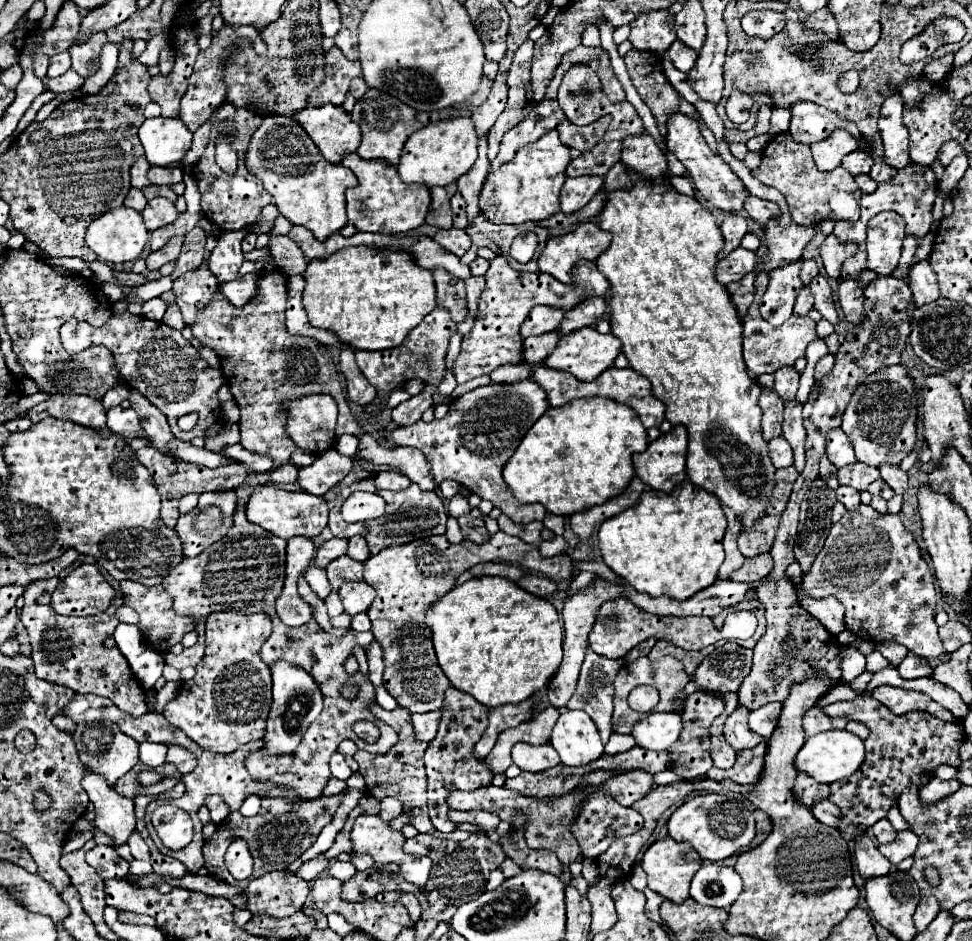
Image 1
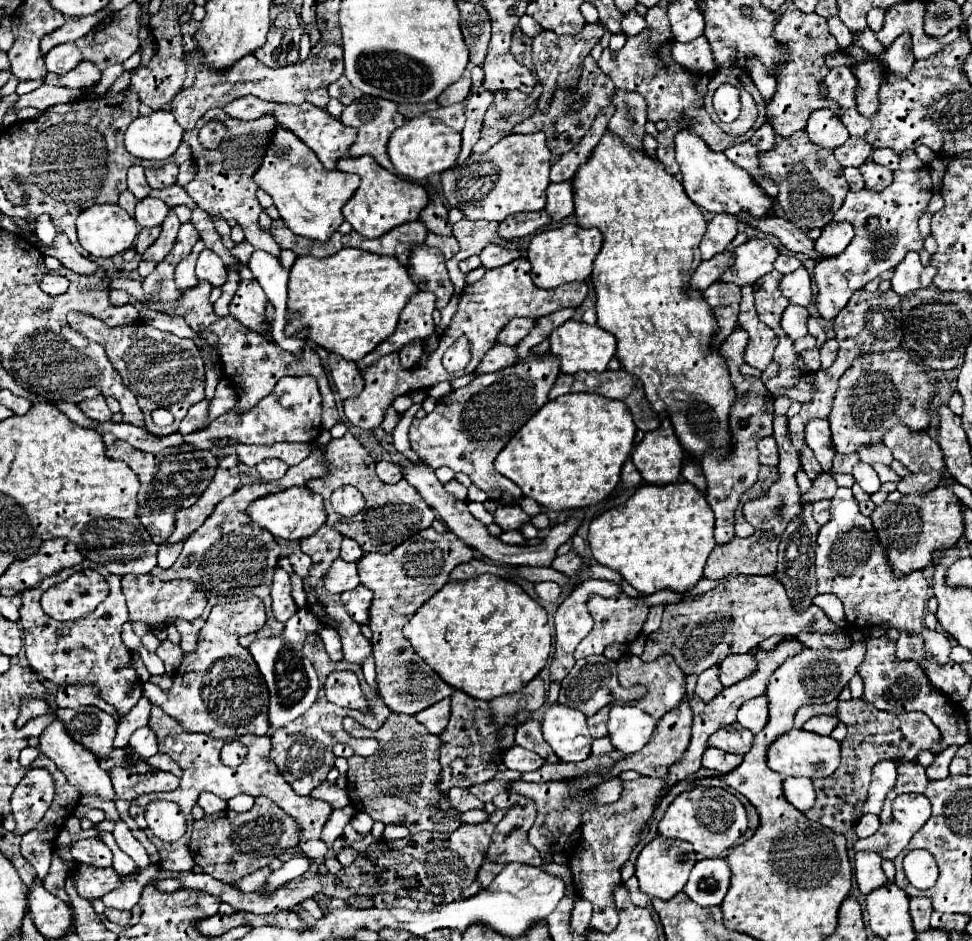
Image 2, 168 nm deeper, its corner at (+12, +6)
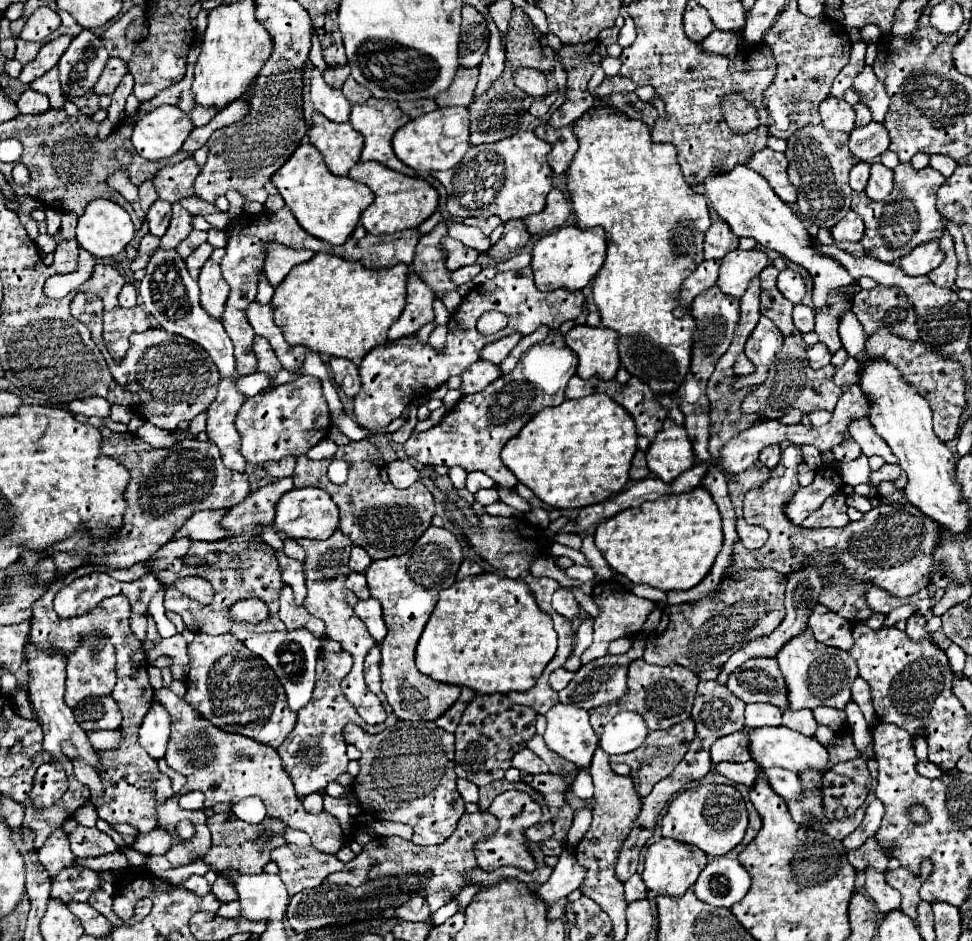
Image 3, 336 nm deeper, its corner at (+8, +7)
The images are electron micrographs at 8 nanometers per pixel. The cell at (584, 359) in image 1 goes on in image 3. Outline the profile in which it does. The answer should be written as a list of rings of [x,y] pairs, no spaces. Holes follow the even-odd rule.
[[[577,324],[565,334],[565,342],[579,356],[577,374],[581,378],[615,378],[619,368],[619,352],[617,334],[613,330]]]

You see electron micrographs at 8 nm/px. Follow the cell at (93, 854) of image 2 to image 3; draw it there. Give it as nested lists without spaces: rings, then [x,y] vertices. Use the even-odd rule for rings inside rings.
[[[81,824],[69,834],[69,842],[71,842],[71,852],[81,858],[101,856],[117,850],[117,844],[107,834],[103,834],[97,828],[87,828]]]

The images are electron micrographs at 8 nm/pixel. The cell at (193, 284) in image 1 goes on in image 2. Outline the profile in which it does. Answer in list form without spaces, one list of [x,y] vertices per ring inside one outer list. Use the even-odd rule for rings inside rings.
[[[199,239],[193,247],[193,253],[189,253],[177,267],[175,267],[175,283],[179,285],[179,289],[187,291],[187,289],[193,289],[199,279],[195,277],[195,261],[199,257],[199,253],[205,249],[205,243]]]

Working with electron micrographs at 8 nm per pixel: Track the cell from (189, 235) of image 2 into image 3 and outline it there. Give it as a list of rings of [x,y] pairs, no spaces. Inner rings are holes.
[[[193,230],[179,246],[177,246],[177,252],[181,258],[187,258],[195,248],[199,248],[203,242],[207,242],[207,232],[201,232],[201,230]]]

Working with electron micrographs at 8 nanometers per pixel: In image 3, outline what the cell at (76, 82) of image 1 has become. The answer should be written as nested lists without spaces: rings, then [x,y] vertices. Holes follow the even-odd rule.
[[[111,58],[99,78],[99,82],[95,84],[95,92],[97,94],[113,94],[115,88],[119,86],[119,82],[123,80],[123,76],[127,74],[127,64],[119,58]]]

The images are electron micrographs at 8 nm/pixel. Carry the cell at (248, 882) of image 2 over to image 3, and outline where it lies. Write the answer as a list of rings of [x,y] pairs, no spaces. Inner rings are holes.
[[[217,878],[215,880],[215,884],[211,886],[211,892],[217,896],[217,900],[221,902],[221,904],[225,904],[225,902],[231,902],[231,900],[235,900],[237,896],[235,896],[235,890],[227,884],[227,880],[225,878]]]

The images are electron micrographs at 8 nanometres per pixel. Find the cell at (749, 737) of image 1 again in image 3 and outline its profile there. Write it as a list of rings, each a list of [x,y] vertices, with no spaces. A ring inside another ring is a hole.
[[[743,730],[719,738],[711,748],[713,764],[719,764],[719,762],[747,762],[749,758],[751,756],[747,752],[747,736],[745,736]]]

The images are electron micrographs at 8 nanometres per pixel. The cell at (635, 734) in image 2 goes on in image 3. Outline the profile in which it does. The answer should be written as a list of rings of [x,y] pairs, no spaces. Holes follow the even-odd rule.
[[[619,712],[603,730],[599,746],[609,754],[625,754],[639,748],[649,734],[645,720],[637,712]]]

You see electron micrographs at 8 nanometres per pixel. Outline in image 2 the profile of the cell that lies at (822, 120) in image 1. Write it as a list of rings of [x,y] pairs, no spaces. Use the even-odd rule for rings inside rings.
[[[791,3],[777,21],[773,37],[775,41],[789,45],[791,49],[791,55],[787,55],[785,63],[779,67],[777,91],[767,105],[767,121],[775,129],[775,133],[781,137],[791,137],[795,131],[805,129],[809,115],[817,109],[831,109],[835,115],[841,115],[841,107],[831,99],[819,97],[817,89],[817,81],[829,73],[829,67],[823,65],[823,57],[839,49],[827,29],[825,17],[817,13],[803,13]]]

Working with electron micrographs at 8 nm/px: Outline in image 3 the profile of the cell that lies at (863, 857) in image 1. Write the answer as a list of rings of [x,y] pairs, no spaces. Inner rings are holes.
[[[869,868],[867,874],[865,874],[865,878],[867,878],[867,884],[865,884],[867,894],[873,898],[873,902],[879,908],[881,914],[887,914],[891,910],[899,910],[901,896],[899,896],[899,892],[895,888],[891,888],[885,882],[885,874]]]

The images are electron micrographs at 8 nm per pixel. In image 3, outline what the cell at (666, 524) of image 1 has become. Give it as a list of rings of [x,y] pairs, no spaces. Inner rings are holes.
[[[695,488],[687,494],[661,496],[655,502],[641,504],[641,508],[629,508],[609,520],[603,520],[595,530],[595,544],[601,550],[607,564],[615,572],[629,578],[633,584],[649,584],[665,592],[689,590],[691,586],[699,584],[703,576],[707,576],[711,564],[715,562],[715,556],[721,552],[723,546],[721,516],[713,504],[711,494],[705,488]]]

